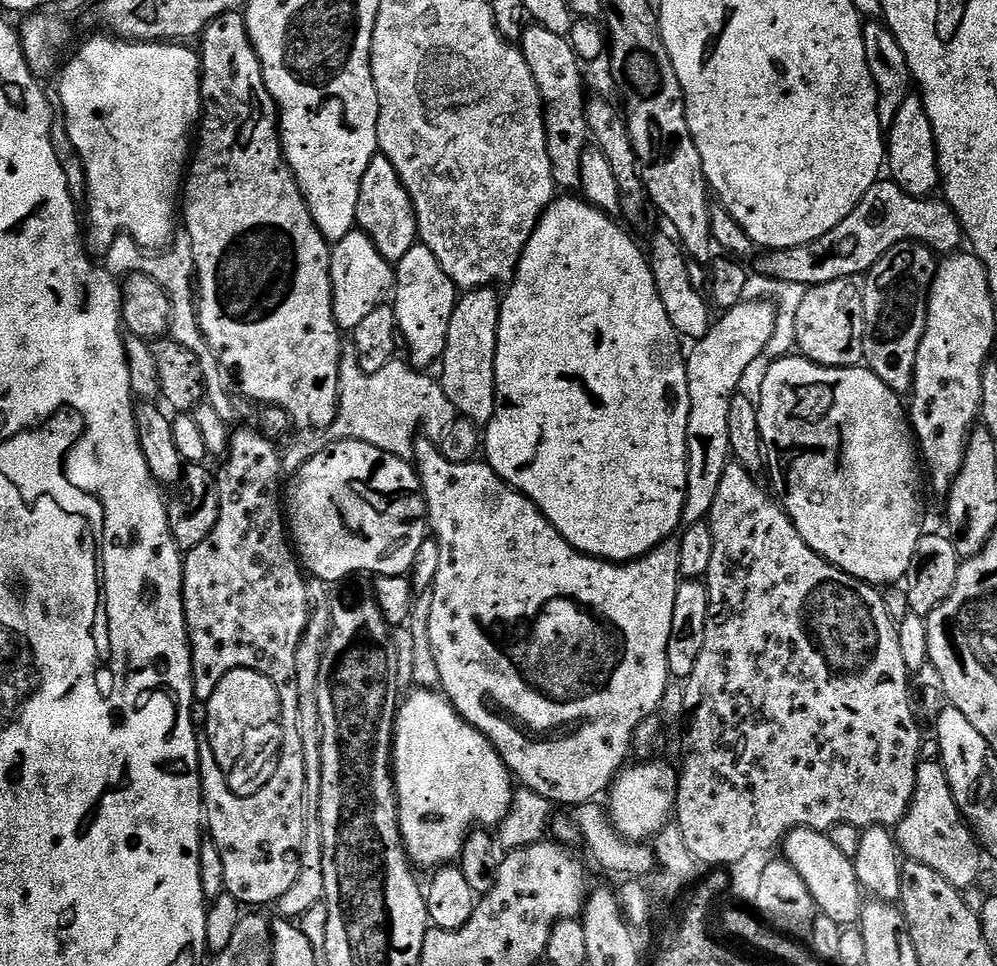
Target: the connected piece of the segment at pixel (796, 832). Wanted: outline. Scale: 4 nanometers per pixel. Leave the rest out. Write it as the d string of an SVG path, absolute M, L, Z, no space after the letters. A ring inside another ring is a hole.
M796 828L784 837L782 851L784 851L784 854L782 854L783 859L801 876L803 882L809 888L815 907L823 915L829 916L836 920L839 925L844 926L847 925L848 908L852 911L852 914L859 913L862 907L862 899L860 900L862 889L856 877L855 863L848 860L846 854L842 854L842 850L838 850L838 846L834 846L834 842L823 831L814 828Z

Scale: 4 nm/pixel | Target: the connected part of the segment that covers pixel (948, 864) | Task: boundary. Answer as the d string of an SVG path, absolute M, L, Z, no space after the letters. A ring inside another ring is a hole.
M924 758L917 764L912 805L902 822L896 825L894 835L901 853L907 859L930 866L930 870L938 870L938 874L942 874L942 878L946 878L946 882L955 888L967 890L980 876L981 845L955 804L946 770L939 759Z

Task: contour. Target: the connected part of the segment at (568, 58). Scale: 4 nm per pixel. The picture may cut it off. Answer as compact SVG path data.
M540 24L525 27L522 51L526 58L526 66L530 66L530 74L534 78L536 89L540 91L540 96L544 100L546 142L554 182L560 190L579 189L580 163L584 152L590 147L586 120L589 97L584 96L585 69L582 67L582 61L574 54L568 37L554 34Z

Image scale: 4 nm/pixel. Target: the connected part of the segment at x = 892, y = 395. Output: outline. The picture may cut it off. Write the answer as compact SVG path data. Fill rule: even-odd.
M789 354L780 360L773 360L767 365L764 381L760 384L760 398L758 397L758 426L761 430L761 442L767 459L776 460L778 467L784 471L784 500L782 507L788 517L794 522L798 534L824 560L829 560L835 568L840 568L846 574L863 580L873 586L892 584L895 580L903 581L912 571L916 547L922 537L920 523L924 520L924 504L920 501L920 476L916 473L918 464L918 445L914 439L909 413L900 405L901 397L882 378L878 378L867 366L855 368L827 368L815 364L799 354Z

